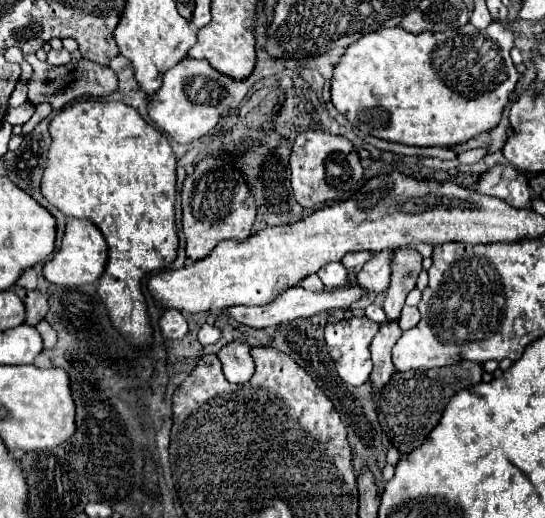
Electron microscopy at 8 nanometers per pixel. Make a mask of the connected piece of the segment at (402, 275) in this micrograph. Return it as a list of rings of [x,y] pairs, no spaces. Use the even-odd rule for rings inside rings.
[[[412,246],[396,248],[390,258],[390,268],[392,268],[392,282],[386,290],[384,312],[388,318],[398,320],[406,294],[416,286],[416,278],[422,270],[422,254]]]

